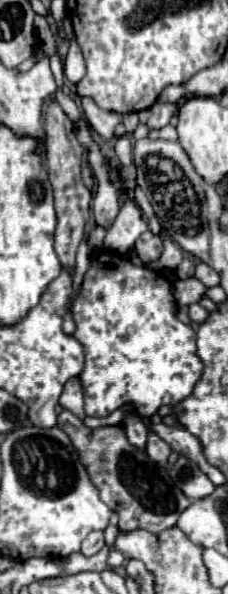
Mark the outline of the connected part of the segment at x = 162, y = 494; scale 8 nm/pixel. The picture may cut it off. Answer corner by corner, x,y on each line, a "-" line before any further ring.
70,410
58,414
58,426
70,436
74,448
82,456
82,464
90,472
90,480
100,490
102,502
106,502
114,512
118,512
118,528
122,532
134,528
146,528
150,532
162,532
174,528
180,514
190,506
190,498
172,482
166,468
152,462
146,450
132,446
122,430
122,426
110,428
88,428

